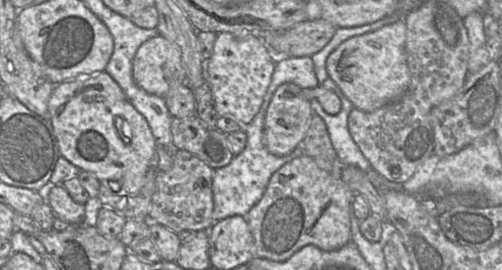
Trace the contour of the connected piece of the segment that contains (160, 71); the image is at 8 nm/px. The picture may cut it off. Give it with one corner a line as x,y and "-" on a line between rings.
161,35
144,42
133,59
133,79
147,93
165,98
173,85
185,83
180,47

